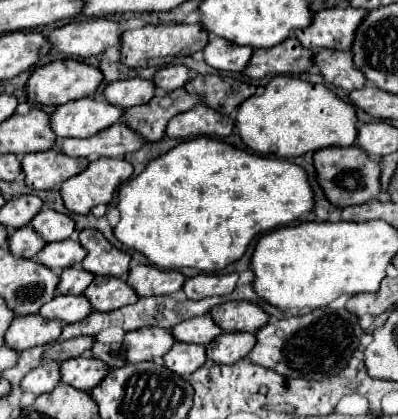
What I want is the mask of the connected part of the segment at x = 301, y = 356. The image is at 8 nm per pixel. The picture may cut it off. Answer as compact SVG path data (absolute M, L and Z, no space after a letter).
M312 309L300 317L286 317L264 325L256 333L256 347L252 349L250 359L256 365L276 369L284 377L300 377L310 381L336 377L352 359L362 335L364 329L360 327L358 317L348 309Z

